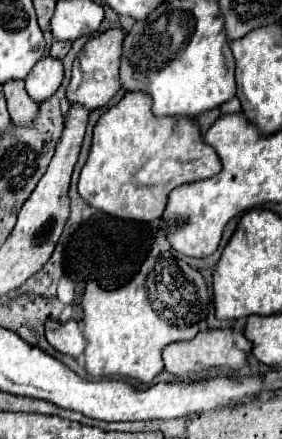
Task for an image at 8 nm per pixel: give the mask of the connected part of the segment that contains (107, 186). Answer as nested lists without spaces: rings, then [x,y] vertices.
[[[127,93],[115,107],[101,115],[93,129],[91,153],[79,177],[79,195],[87,205],[111,217],[131,221],[157,221],[165,209],[167,195],[175,187],[213,177],[219,171],[221,161],[217,153],[203,143],[195,121],[159,121],[159,117],[151,113],[151,97],[143,97],[141,93]]]

